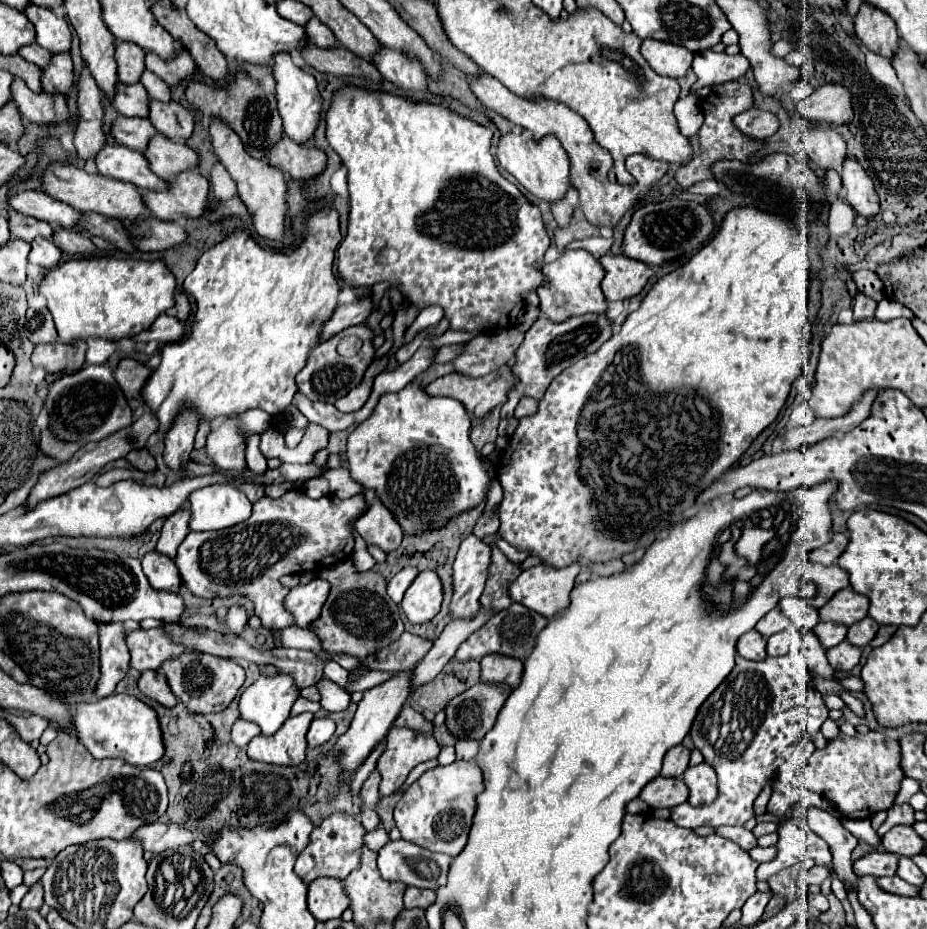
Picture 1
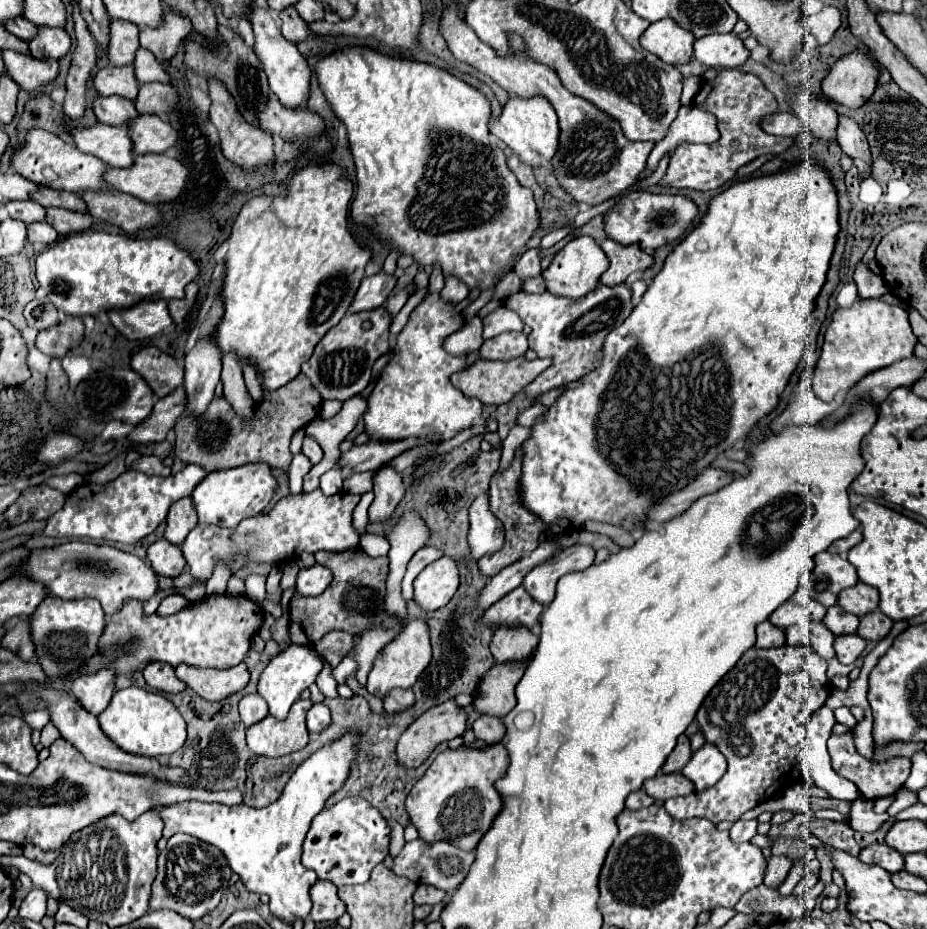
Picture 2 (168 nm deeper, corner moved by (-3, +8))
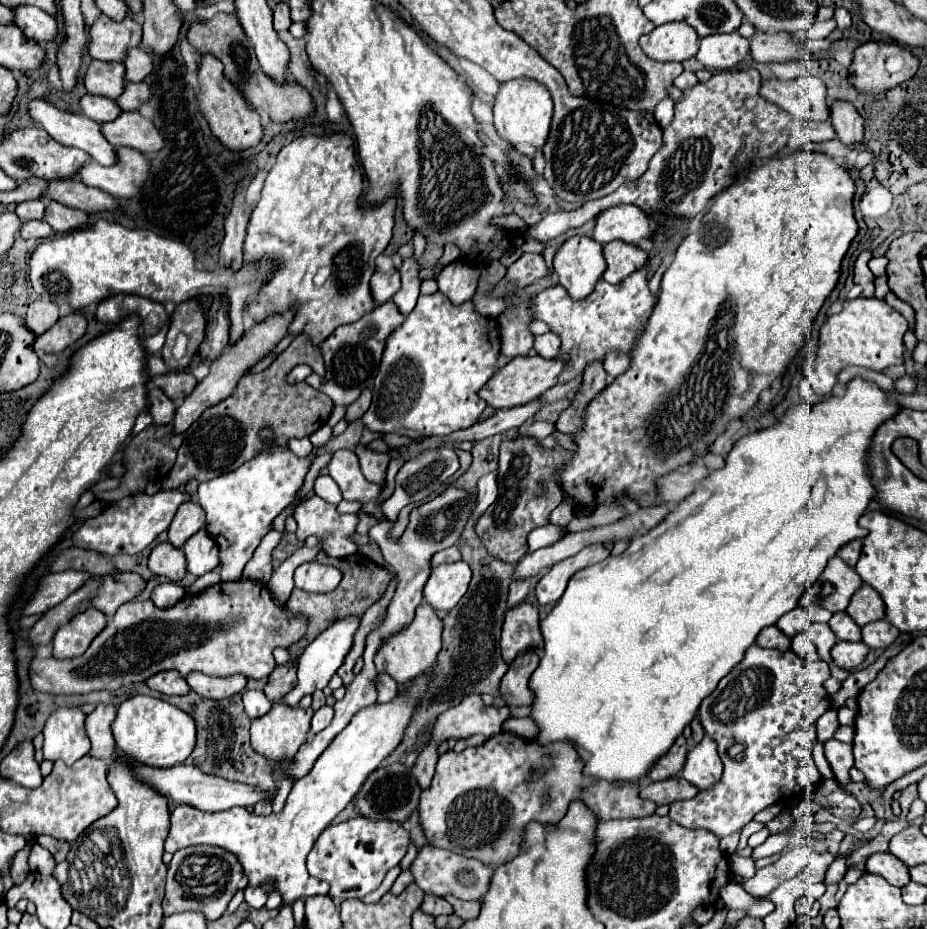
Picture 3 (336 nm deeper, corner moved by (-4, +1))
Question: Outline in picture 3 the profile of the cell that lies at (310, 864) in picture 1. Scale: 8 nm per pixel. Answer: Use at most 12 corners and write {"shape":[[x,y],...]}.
{"shape":[[357,816],[307,856],[331,898],[361,898],[403,860],[401,824]]}

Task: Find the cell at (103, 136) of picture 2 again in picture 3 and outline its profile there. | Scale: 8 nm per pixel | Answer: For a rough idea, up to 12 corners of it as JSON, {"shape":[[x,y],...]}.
{"shape":[[39,98],[29,116],[63,146],[111,166],[115,148],[101,124]]}

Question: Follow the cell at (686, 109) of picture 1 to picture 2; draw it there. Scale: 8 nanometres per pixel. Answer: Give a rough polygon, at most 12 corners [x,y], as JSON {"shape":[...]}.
{"shape":[[682,105],[668,135],[654,145],[643,180],[680,143],[718,139],[716,117]]}

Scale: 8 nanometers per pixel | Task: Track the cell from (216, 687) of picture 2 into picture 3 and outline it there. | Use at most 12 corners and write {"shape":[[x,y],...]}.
{"shape":[[191,672],[185,680],[205,698],[243,692],[243,674],[219,678]]}

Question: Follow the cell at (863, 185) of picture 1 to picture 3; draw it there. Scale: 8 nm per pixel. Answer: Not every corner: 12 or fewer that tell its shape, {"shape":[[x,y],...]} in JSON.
{"shape":[[835,100],[831,122],[837,138],[853,144],[863,138],[863,118],[847,100]]}

